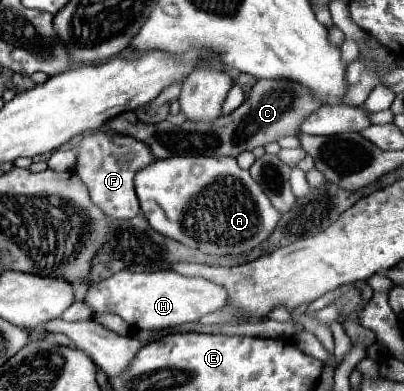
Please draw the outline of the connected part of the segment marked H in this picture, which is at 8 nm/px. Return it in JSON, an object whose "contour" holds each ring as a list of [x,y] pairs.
{"contour":[[[120,271],[106,281],[92,283],[84,297],[84,303],[92,307],[94,315],[114,313],[136,329],[162,329],[198,321],[200,317],[222,309],[226,305],[226,299],[228,295],[220,285],[202,277],[184,277],[176,271]]]}

